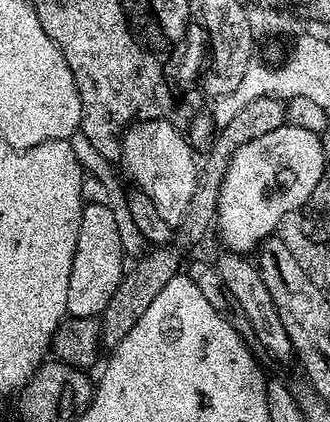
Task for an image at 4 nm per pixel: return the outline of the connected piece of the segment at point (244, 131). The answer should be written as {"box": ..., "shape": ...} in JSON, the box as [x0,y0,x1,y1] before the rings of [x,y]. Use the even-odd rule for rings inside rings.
{"box":[99,98,286,348],"shape":[[[261,98],[252,100],[251,104],[246,104],[239,112],[232,117],[231,122],[220,127],[219,133],[214,137],[212,146],[209,147],[203,158],[203,165],[200,167],[197,176],[197,187],[195,196],[191,196],[191,208],[187,216],[182,218],[180,226],[176,227],[172,244],[168,246],[152,247],[137,263],[130,265],[126,269],[124,278],[121,279],[119,288],[111,296],[107,308],[99,315],[101,319],[101,344],[105,348],[116,348],[135,328],[135,324],[143,317],[143,312],[163,292],[163,284],[171,280],[182,269],[181,254],[176,250],[178,246],[181,250],[189,250],[196,242],[201,242],[205,238],[208,230],[214,229],[217,220],[217,204],[221,192],[221,181],[227,172],[227,166],[233,153],[243,144],[251,144],[259,136],[267,136],[267,132],[275,132],[275,128],[286,125],[285,121],[286,103],[280,98]]]}

